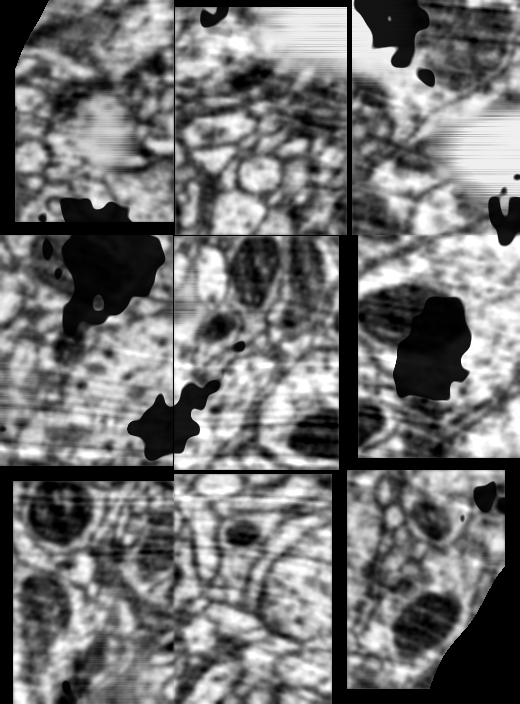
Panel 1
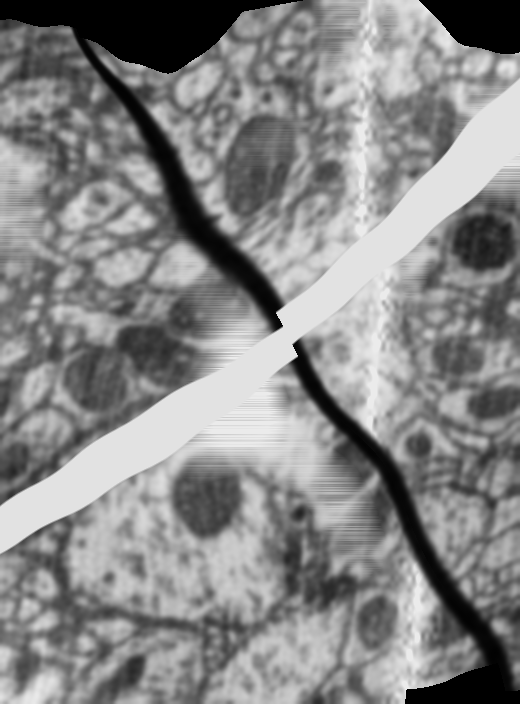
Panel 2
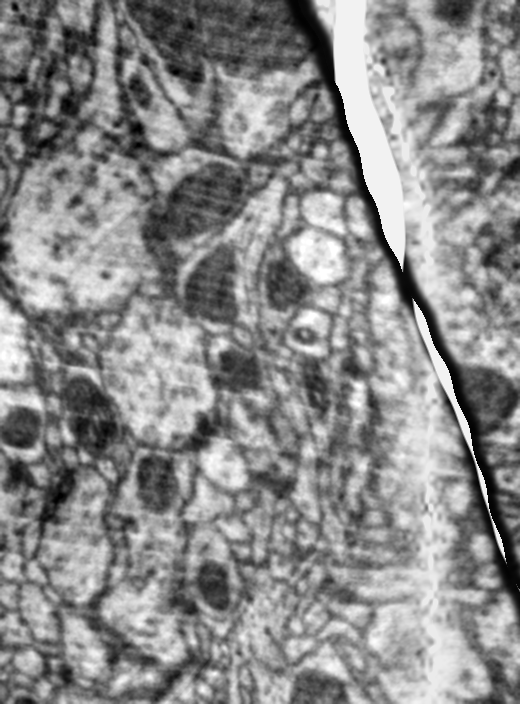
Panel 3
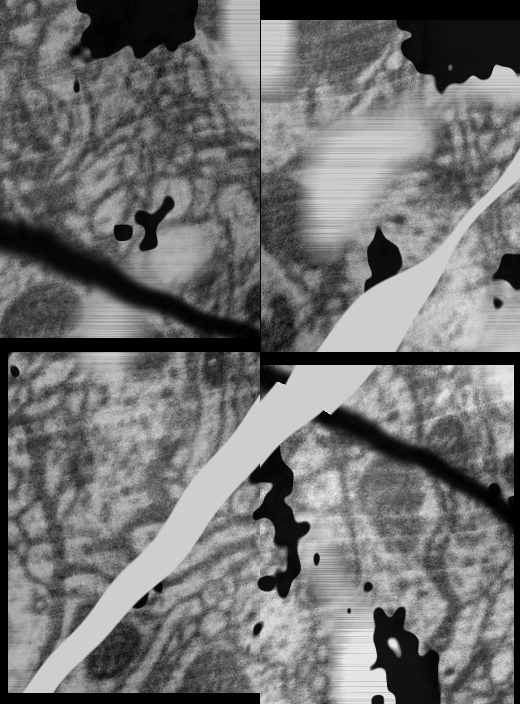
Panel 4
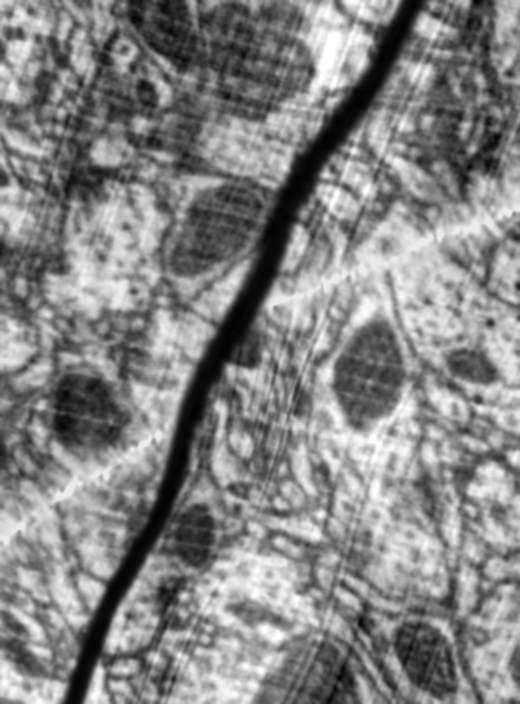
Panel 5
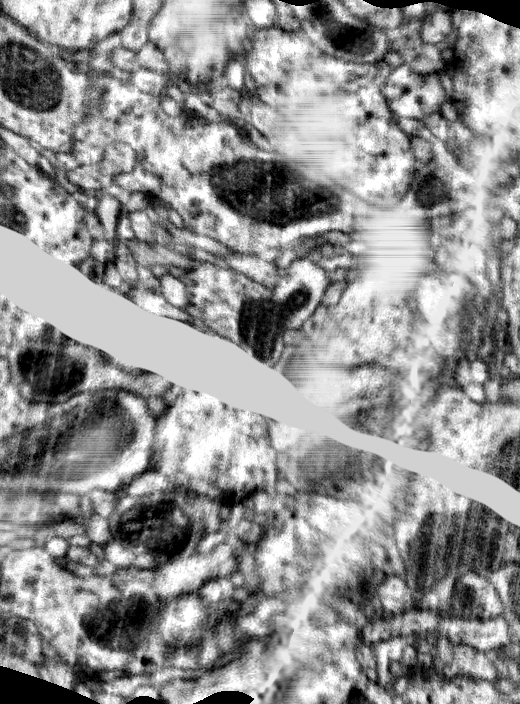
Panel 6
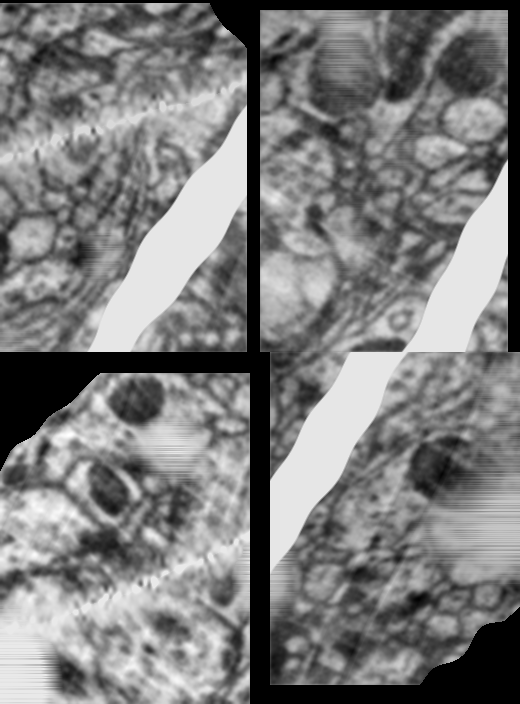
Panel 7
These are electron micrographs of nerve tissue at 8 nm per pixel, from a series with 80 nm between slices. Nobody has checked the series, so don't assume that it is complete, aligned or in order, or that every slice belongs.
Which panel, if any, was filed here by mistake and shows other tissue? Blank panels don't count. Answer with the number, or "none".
none

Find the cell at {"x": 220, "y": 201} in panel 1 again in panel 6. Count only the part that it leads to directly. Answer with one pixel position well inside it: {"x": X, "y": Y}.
{"x": 369, "y": 315}

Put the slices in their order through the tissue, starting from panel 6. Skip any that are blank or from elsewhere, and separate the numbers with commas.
6, 5, 4, 3, 7, 2, 1

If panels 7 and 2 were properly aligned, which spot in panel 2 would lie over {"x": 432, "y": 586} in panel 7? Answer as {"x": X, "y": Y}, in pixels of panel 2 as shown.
{"x": 162, "y": 102}

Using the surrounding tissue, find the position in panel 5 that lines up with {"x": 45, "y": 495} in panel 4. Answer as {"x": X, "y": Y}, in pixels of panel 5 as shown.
{"x": 460, "y": 526}

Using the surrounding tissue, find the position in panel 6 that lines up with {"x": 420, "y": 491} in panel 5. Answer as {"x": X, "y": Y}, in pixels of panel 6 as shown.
{"x": 180, "y": 116}

